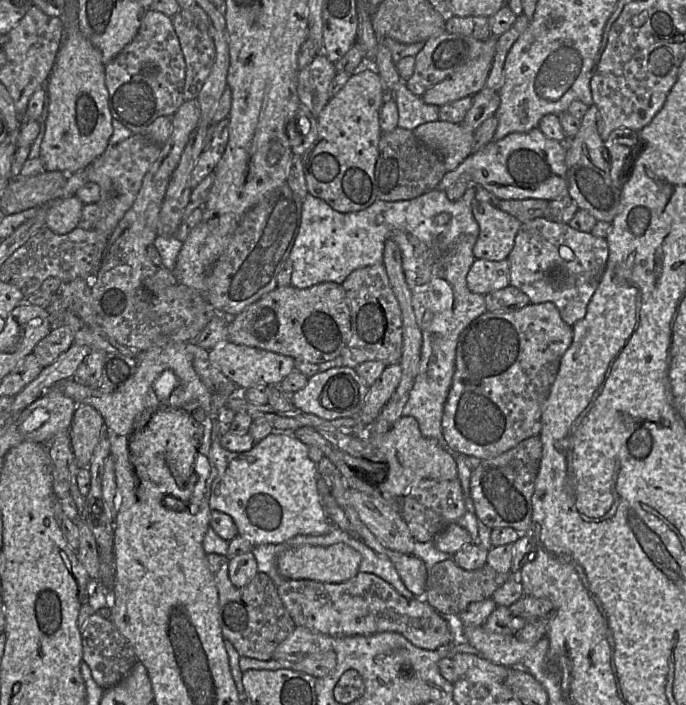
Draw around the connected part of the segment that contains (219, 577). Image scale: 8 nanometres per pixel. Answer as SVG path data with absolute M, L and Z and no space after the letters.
M207 554L207 561L218 591L223 638L232 644L240 657L270 660L276 647L296 627L279 598L272 579L267 574L258 572L247 585L236 587L229 578L227 556Z

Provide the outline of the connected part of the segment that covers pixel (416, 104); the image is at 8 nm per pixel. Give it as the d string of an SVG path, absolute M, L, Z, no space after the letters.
M405 81L394 88L393 98L398 107L398 126L401 128L412 131L421 124L439 120L440 107L425 103L407 88Z

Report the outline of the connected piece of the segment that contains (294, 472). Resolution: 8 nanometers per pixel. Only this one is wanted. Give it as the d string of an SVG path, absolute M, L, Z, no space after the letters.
M213 419L211 457L217 469L217 476L212 482L209 506L211 510L231 516L237 526L238 535L257 546L283 543L297 535L323 535L332 529L334 524L328 518L321 502L318 466L309 458L307 444L298 440L292 433L274 430L256 442L250 450L232 452L222 447L220 437L216 435L216 423Z

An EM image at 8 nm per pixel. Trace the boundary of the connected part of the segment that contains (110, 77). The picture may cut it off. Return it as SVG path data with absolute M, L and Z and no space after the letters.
M148 10L133 40L106 66L105 84L108 90L108 107L112 119L119 121L132 134L145 135L146 128L158 117L171 117L186 100L183 94L186 64L172 18Z

